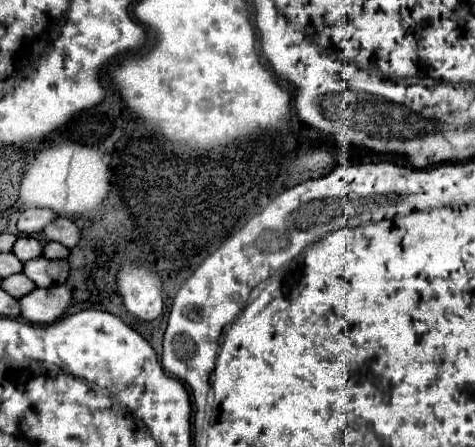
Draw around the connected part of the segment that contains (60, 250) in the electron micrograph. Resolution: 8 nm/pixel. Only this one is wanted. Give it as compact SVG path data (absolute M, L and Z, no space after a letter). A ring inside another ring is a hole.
M49 241L49 243L45 243L43 257L47 257L47 259L67 259L69 257L69 249L65 245Z

